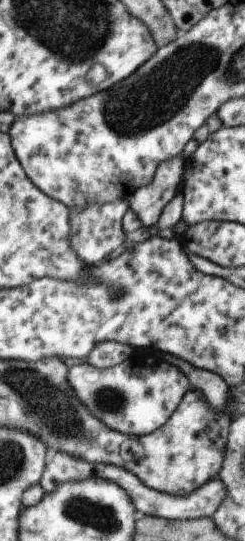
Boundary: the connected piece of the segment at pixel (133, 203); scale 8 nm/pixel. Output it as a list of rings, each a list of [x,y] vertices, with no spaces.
[[[182,156],[166,159],[156,167],[156,173],[149,183],[129,195],[130,209],[143,226],[155,229],[163,208],[179,189],[184,163]]]

